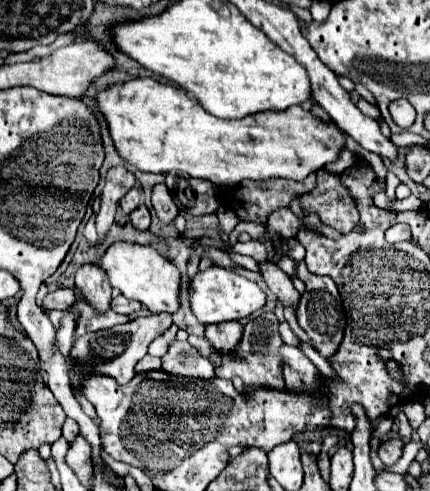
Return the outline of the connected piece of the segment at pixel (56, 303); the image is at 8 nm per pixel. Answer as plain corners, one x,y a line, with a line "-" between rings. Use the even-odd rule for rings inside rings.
57,289
53,293
47,293
43,299
43,309
47,311
65,310
76,302
73,289

